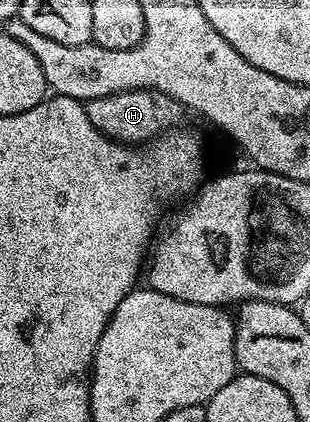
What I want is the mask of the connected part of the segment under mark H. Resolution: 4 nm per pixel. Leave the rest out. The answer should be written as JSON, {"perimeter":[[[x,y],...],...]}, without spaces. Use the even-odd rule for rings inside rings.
{"perimeter":[[[127,90],[110,96],[98,96],[83,103],[83,107],[94,128],[101,130],[108,138],[125,144],[151,143],[161,134],[179,127],[180,117],[186,114],[179,102],[157,90]]]}

